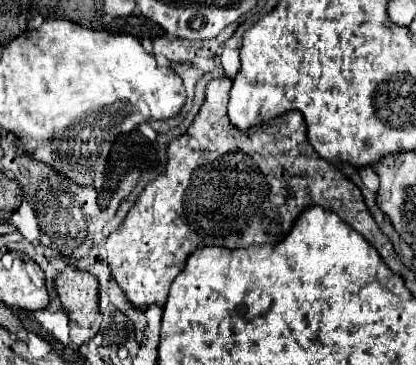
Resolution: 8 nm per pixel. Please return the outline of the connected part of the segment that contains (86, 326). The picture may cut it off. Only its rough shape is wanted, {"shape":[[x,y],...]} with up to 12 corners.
{"shape":[[66,267],[56,293],[70,319],[70,341],[98,333],[98,281]]}

